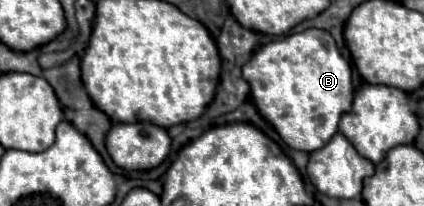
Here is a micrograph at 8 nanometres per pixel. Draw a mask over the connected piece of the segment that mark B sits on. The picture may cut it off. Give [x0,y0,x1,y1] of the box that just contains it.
[243,29,353,153]

